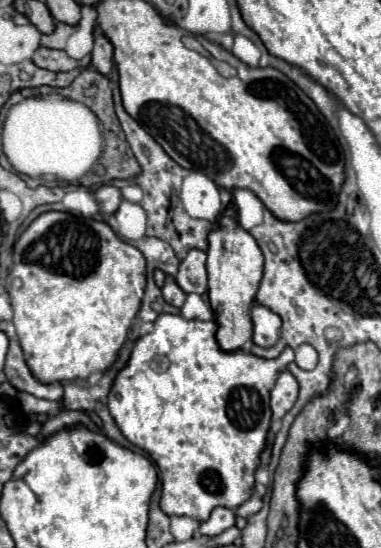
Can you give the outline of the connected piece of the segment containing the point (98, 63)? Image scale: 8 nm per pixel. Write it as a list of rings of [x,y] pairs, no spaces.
[[[98,34],[96,40],[94,40],[94,50],[92,50],[92,62],[90,64],[104,76],[108,76],[110,70],[112,70],[112,44],[102,34]]]

